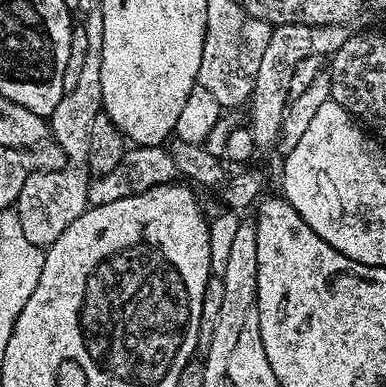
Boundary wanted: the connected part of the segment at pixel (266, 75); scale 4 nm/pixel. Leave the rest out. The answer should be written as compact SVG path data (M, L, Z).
M277 25L270 35L270 43L266 43L266 51L262 54L262 64L258 66L258 75L254 79L251 104L272 105L273 122L284 118L284 109L288 106L290 75L294 75L294 67L309 55L327 58L338 51L342 43L350 36L347 25Z

